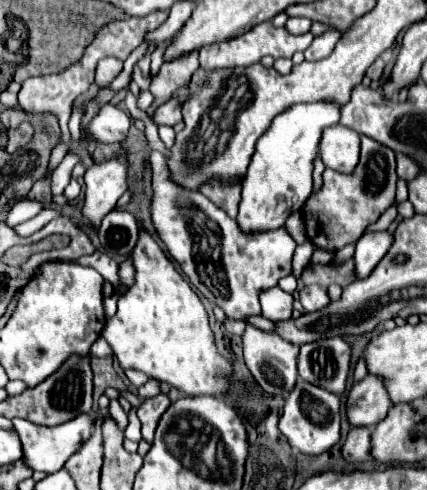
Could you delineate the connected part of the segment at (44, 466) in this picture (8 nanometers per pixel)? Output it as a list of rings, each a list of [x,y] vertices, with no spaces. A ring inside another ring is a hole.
[[[78,414],[76,418],[60,424],[60,426],[40,426],[24,418],[14,418],[14,428],[22,442],[22,462],[32,470],[42,470],[46,474],[52,474],[64,466],[70,454],[74,454],[84,440],[92,434],[94,418],[90,414]]]

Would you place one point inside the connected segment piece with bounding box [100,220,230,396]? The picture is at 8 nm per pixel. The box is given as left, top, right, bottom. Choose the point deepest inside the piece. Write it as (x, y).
(161, 327)

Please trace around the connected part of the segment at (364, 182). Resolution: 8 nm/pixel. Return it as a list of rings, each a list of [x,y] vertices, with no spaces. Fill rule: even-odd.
[[[362,136],[362,154],[356,170],[352,174],[340,174],[326,168],[322,172],[322,188],[314,192],[300,208],[308,240],[316,248],[320,246],[328,252],[336,252],[348,244],[356,244],[364,230],[374,224],[394,202],[396,180],[398,176],[394,152],[380,142]]]

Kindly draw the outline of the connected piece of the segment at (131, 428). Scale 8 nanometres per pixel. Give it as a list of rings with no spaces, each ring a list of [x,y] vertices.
[[[132,406],[130,411],[128,412],[128,425],[125,430],[125,437],[139,443],[142,439],[141,436],[141,423],[136,414],[137,408]]]

